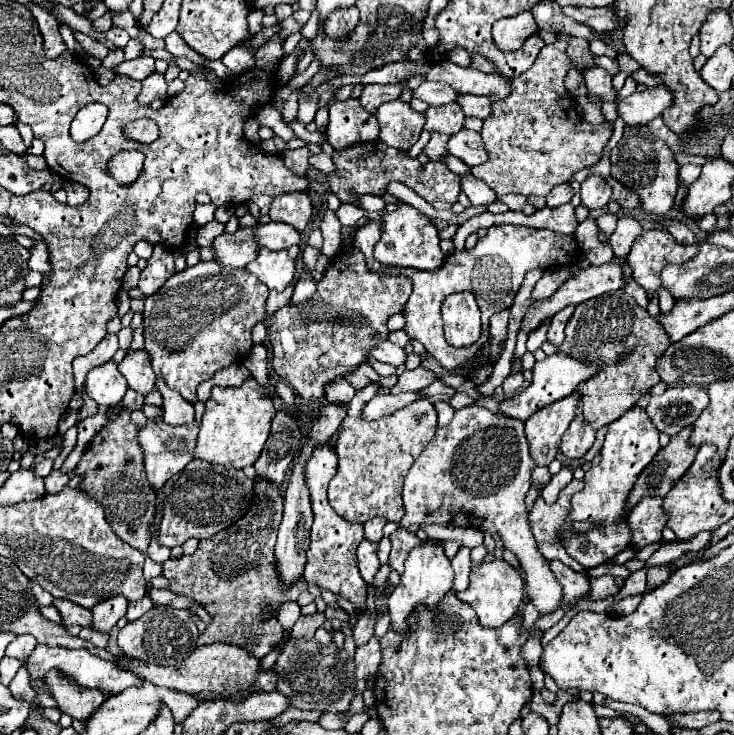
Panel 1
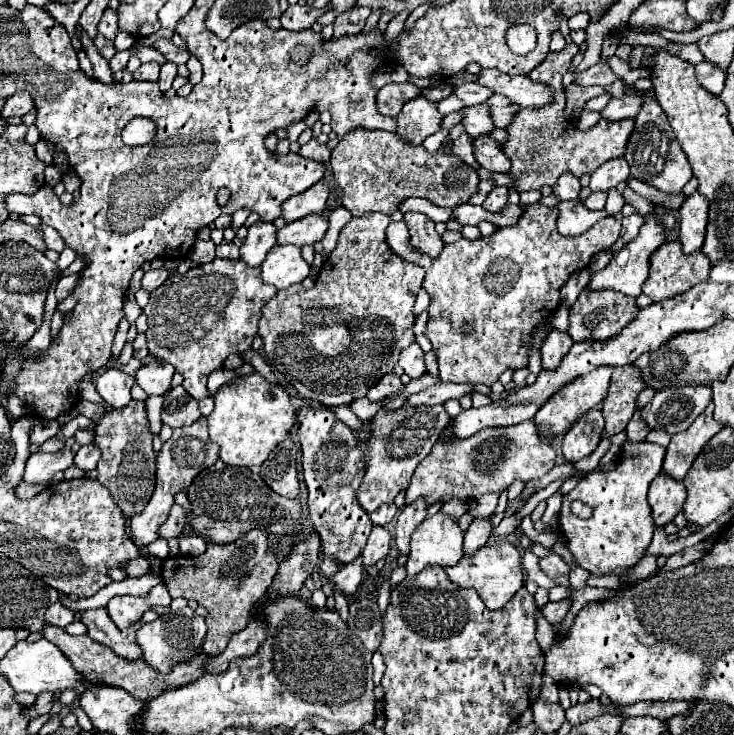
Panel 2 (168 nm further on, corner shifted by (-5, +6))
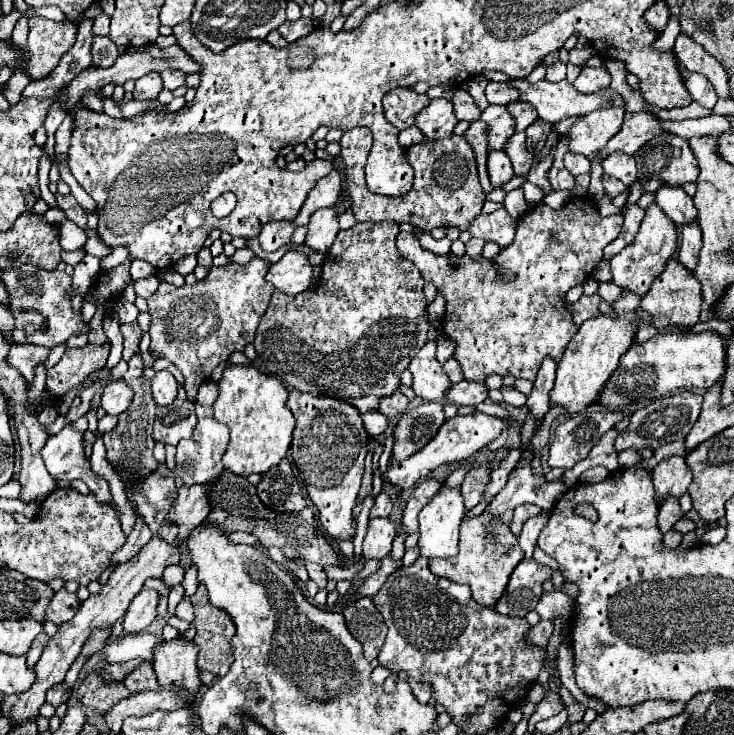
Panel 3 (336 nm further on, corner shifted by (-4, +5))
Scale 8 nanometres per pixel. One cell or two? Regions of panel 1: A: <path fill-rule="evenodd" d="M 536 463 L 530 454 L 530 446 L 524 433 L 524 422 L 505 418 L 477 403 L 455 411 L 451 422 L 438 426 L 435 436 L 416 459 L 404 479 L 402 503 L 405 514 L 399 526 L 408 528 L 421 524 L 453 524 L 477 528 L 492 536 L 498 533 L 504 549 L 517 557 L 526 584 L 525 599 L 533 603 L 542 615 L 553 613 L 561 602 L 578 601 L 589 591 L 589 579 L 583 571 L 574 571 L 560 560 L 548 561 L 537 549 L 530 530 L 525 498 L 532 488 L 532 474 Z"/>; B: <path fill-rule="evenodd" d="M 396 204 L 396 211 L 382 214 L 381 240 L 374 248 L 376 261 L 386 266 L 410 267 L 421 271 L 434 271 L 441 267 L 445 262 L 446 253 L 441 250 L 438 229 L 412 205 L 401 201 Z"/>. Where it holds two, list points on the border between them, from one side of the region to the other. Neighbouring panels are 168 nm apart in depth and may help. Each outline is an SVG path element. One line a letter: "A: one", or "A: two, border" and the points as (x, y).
A: two, border (548, 561), (547, 566), (560, 584), (561, 595), (564, 601)
B: one

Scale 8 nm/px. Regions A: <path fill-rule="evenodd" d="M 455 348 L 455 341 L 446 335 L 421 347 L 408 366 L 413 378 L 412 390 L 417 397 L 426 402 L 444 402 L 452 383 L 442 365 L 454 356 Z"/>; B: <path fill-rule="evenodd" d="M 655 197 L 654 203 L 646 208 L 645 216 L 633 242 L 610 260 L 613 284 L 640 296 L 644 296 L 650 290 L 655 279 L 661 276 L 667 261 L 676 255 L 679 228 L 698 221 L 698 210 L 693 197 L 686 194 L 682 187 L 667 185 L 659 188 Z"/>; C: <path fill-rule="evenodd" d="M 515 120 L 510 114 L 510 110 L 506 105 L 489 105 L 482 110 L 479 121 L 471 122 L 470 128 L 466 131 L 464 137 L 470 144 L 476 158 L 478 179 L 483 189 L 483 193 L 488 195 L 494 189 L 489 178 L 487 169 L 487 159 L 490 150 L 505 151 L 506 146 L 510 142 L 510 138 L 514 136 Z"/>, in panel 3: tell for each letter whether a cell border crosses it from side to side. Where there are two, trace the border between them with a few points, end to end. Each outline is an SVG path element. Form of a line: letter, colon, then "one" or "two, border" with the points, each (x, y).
A: two, border (436, 340), (434, 356), (441, 366)
B: two, border (654, 204), (666, 215), (679, 227)
C: two, border (480, 120), (488, 127), (485, 136), (490, 149)

